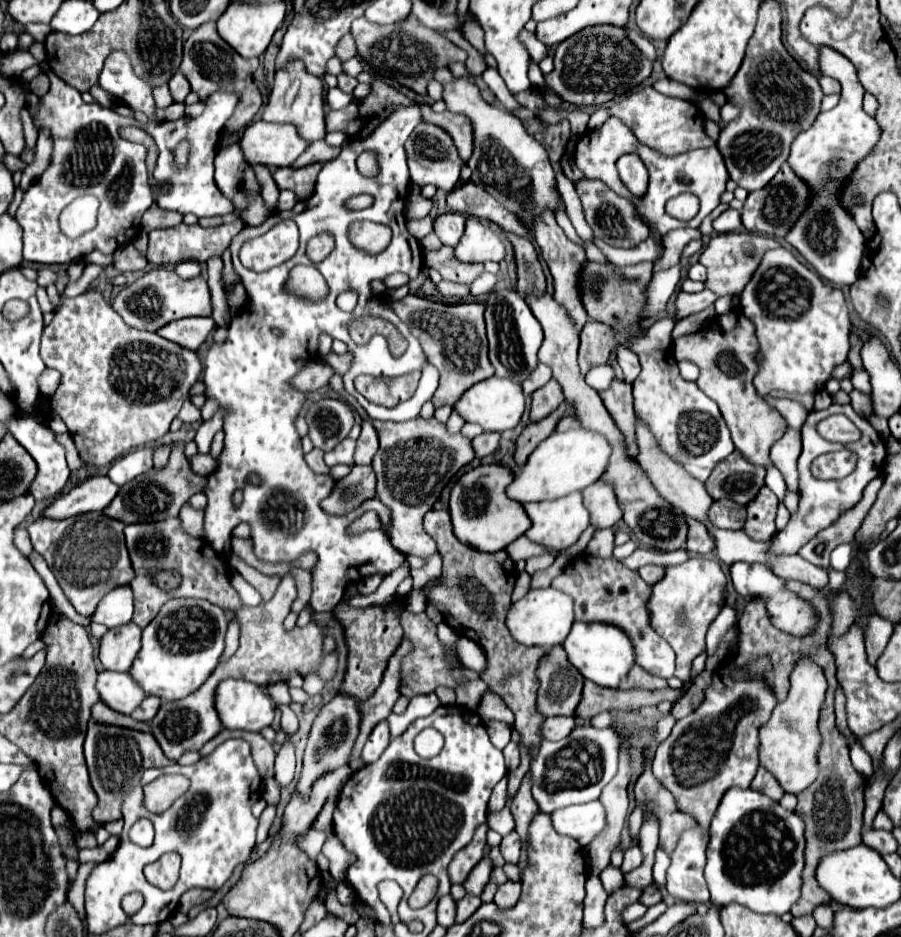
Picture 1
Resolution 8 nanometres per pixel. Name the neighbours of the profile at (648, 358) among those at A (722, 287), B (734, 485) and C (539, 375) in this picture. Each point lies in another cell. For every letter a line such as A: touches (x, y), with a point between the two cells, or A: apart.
A: apart
B: touches (718, 463)
C: apart

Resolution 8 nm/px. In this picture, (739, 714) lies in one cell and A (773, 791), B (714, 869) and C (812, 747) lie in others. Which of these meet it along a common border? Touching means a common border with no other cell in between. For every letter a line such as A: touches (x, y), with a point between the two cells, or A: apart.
A: touches (754, 776)
B: touches (720, 801)
C: touches (758, 734)

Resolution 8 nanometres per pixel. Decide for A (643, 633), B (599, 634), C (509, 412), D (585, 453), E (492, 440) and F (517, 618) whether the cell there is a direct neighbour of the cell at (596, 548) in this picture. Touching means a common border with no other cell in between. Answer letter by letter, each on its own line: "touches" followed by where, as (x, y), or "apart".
A: touches (598, 556)
B: apart
C: apart
D: apart
E: apart
F: apart

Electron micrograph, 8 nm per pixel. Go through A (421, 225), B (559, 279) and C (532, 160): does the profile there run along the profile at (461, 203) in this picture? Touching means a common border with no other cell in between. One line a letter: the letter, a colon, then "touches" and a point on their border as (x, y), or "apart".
A: apart
B: touches (532, 233)
C: touches (500, 203)

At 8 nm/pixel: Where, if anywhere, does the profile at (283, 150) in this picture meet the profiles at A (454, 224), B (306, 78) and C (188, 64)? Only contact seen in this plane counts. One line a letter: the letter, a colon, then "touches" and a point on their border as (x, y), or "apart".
A: apart
B: touches (286, 123)
C: touches (248, 125)

